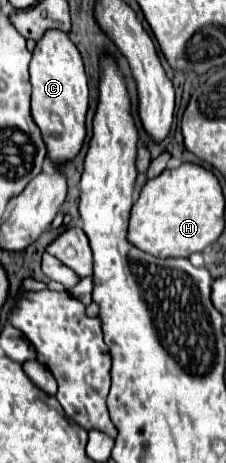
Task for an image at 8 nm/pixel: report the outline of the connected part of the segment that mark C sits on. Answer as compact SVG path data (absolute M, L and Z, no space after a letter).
M50 30L36 42L30 62L32 84L32 118L42 132L46 144L46 158L60 166L78 156L86 138L86 110L88 110L88 86L84 64L78 48L70 42L68 34Z

